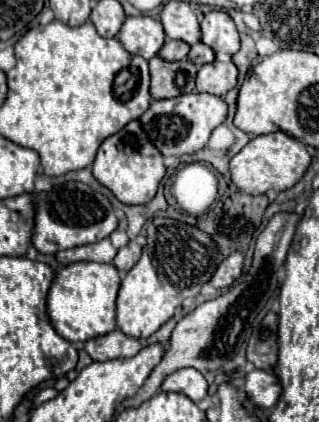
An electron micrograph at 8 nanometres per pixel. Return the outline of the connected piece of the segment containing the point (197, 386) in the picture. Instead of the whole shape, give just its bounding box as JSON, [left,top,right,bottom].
[161,369,207,403]

